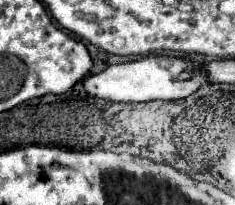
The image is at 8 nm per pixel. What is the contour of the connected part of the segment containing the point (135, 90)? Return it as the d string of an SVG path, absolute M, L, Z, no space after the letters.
M146 56L140 60L108 66L100 74L90 74L84 78L84 88L88 96L110 100L110 102L150 102L150 100L180 100L188 94L196 92L208 82L200 82L200 78L184 80L180 74L186 68L196 68L194 62L174 56Z

